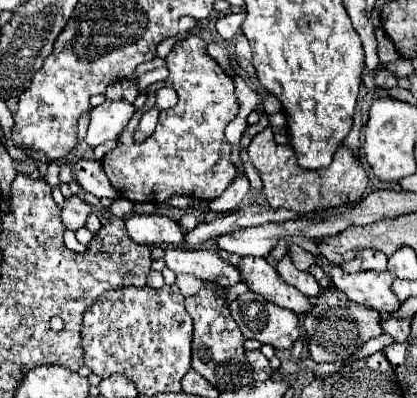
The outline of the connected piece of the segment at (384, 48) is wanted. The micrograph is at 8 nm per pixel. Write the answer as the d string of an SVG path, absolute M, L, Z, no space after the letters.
M381 27L375 29L375 37L377 37L377 43L379 43L379 59L381 63L385 65L387 61L397 61L401 59L401 55L397 53L393 41L389 41L389 37L385 37L385 31Z

